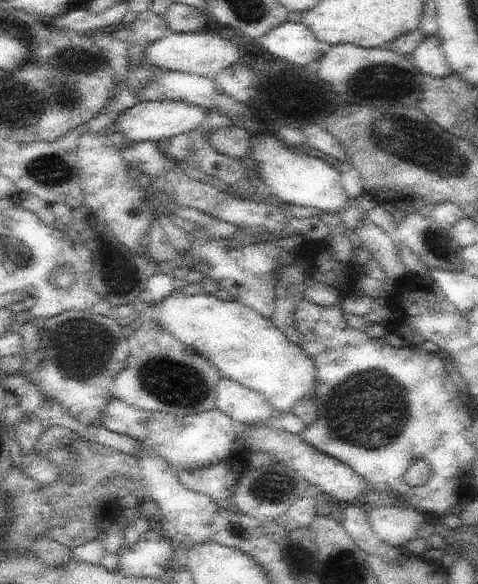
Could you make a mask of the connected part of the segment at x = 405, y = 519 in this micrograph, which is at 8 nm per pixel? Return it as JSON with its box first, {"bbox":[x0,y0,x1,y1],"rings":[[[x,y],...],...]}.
{"bbox":[367,504,427,546],"rings":[[[408,504],[379,505],[367,508],[372,528],[379,537],[394,546],[416,539],[418,532],[427,526],[426,514]]]}

